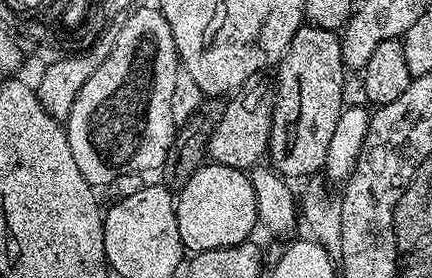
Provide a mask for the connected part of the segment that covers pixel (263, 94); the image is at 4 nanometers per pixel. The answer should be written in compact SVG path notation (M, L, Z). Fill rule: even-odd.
M262 73L248 77L248 81L233 92L227 112L220 117L219 123L209 134L206 154L213 162L228 165L237 171L246 171L261 159L263 162L270 145L275 93L271 80L269 83L266 77Z

